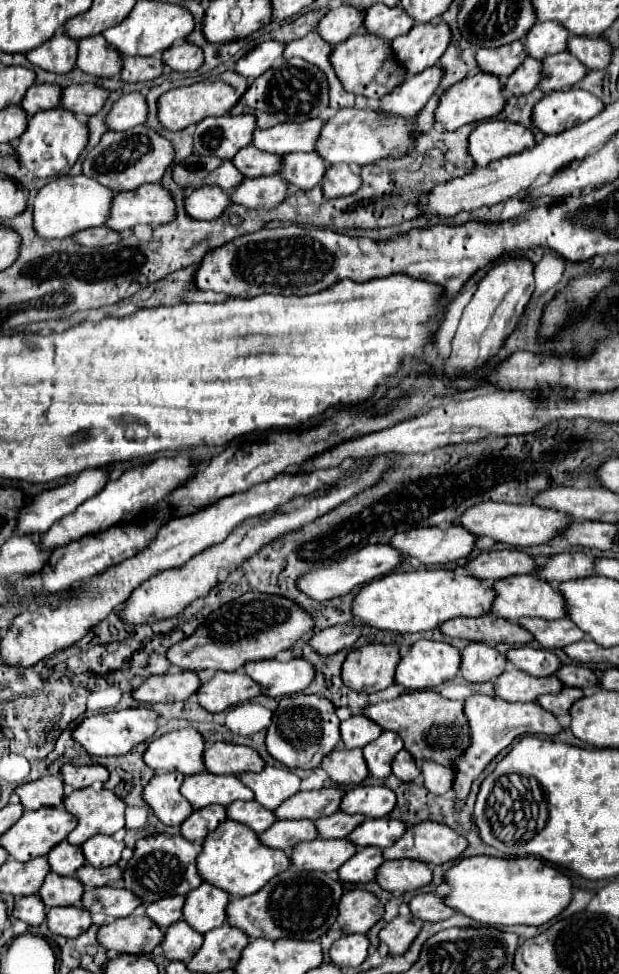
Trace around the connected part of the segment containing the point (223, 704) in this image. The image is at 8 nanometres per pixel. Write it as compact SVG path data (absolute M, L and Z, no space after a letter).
M217 671L195 693L197 703L209 713L225 711L225 709L245 703L257 695L261 695L261 691L257 689L257 683L241 671L233 671L233 673Z

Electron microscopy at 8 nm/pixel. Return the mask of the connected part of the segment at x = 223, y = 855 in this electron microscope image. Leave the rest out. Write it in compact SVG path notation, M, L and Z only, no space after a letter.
M227 819L205 837L203 851L197 857L197 873L205 883L223 889L231 897L245 897L257 893L257 889L261 889L269 879L285 871L289 863L291 861L285 851L261 845L257 833L249 833L245 825L237 825Z

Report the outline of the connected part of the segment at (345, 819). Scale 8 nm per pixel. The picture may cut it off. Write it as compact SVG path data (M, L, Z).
M333 813L329 817L321 817L315 821L315 827L319 831L319 837L323 839L339 839L339 837L347 837L347 833L351 833L359 823L363 823L365 817L361 815L347 815L347 813Z

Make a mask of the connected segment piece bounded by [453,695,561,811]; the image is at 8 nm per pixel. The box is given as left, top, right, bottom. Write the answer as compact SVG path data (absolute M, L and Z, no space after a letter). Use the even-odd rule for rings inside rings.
M471 695L465 699L463 713L467 717L469 733L471 733L471 745L463 751L463 755L455 761L455 781L453 781L453 791L455 791L455 809L461 811L465 805L465 799L469 795L471 783L481 775L481 771L515 739L523 735L557 735L561 731L561 725L551 713L545 713L535 701L533 703L507 703L501 701L499 697L489 697L489 695Z

